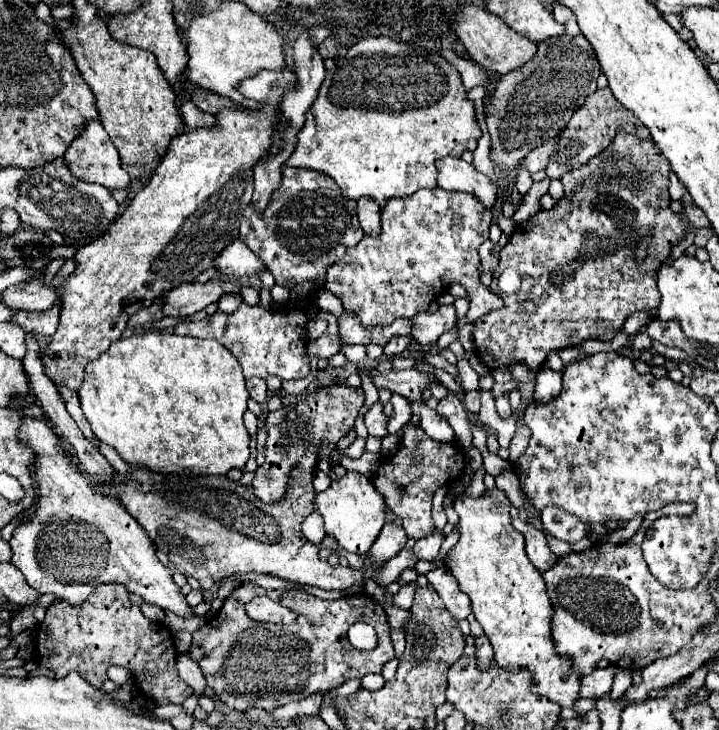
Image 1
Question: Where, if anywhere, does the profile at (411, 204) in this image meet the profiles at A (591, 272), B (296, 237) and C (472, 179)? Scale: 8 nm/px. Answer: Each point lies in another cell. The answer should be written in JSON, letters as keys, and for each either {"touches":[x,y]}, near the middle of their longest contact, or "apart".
{"A":{"touches":[494,308]},"B":{"touches":[339,259]},"C":{"touches":[469,194]}}

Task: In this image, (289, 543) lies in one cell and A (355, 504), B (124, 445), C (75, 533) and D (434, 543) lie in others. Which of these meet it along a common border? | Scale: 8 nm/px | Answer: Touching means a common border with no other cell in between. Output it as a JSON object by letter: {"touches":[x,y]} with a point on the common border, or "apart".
{"A":{"touches":[314,501]},"B":{"touches":[177,473]},"C":{"touches":[137,522]},"D":{"touches":[415,554]}}

